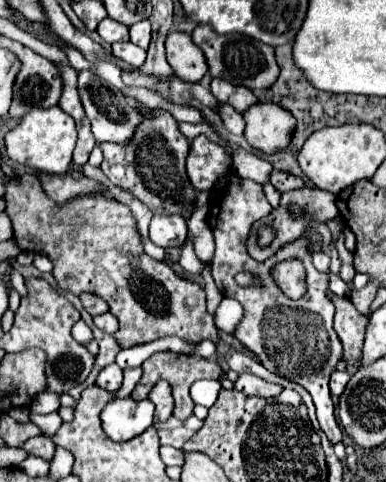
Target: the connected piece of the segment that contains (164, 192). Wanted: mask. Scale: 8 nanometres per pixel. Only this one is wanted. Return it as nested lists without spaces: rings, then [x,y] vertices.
[[[153,109],[153,111],[155,111],[155,119],[153,121],[143,119],[143,123],[141,123],[141,127],[137,127],[137,135],[133,137],[133,143],[129,143],[129,147],[117,147],[113,143],[103,143],[101,145],[103,155],[105,155],[105,161],[101,163],[101,169],[113,185],[119,185],[119,187],[131,191],[153,213],[157,213],[157,211],[179,213],[185,219],[189,219],[189,215],[195,209],[195,197],[197,197],[191,181],[187,185],[187,171],[185,171],[185,159],[187,159],[187,153],[189,153],[189,139],[179,131],[177,121],[173,119],[171,113],[167,113],[163,109]]]

